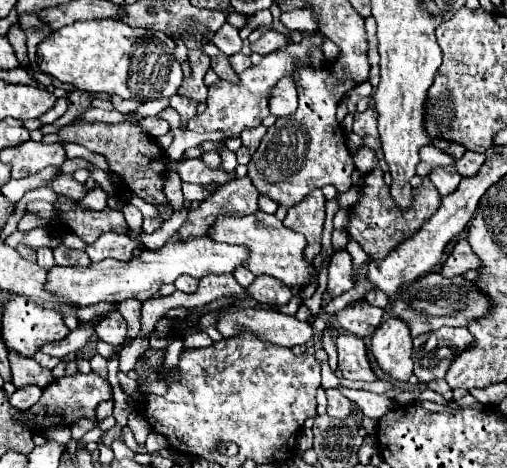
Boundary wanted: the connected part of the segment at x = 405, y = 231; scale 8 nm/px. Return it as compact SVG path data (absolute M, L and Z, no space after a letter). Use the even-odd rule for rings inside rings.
M374 168L364 176L364 182L360 186L360 200L348 210L348 236L352 236L370 258L386 258L390 250L394 250L402 240L412 236L426 222L426 218L430 218L438 210L438 206L440 194L430 178L424 178L422 184L414 188L414 204L410 204L410 210L398 210L390 196L390 188L384 182L382 168Z

